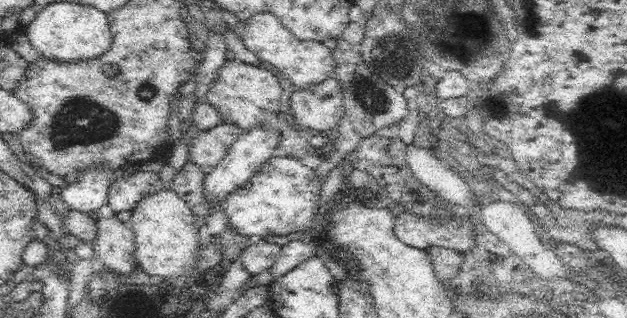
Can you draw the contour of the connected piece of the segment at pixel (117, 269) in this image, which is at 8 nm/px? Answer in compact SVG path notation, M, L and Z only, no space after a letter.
M116 215L96 219L97 236L93 247L105 267L113 273L129 274L138 265L135 258L135 233Z

